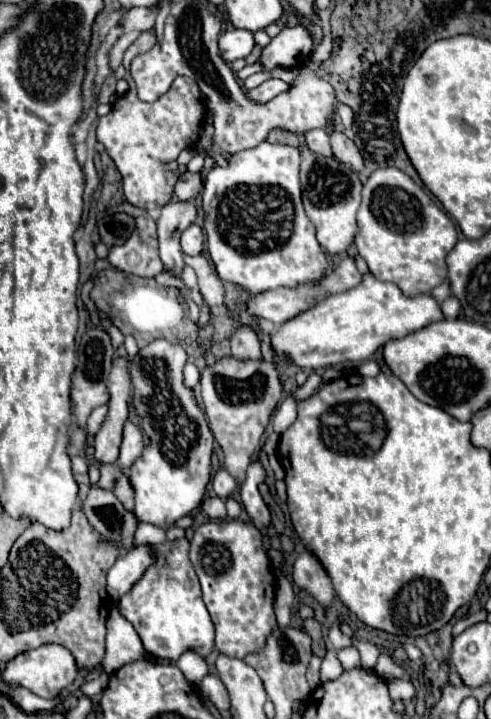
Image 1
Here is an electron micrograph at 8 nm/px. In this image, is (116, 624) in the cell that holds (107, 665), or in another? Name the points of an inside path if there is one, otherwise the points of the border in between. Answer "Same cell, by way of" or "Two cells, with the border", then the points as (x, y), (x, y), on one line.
Same cell, by way of (114, 645)

